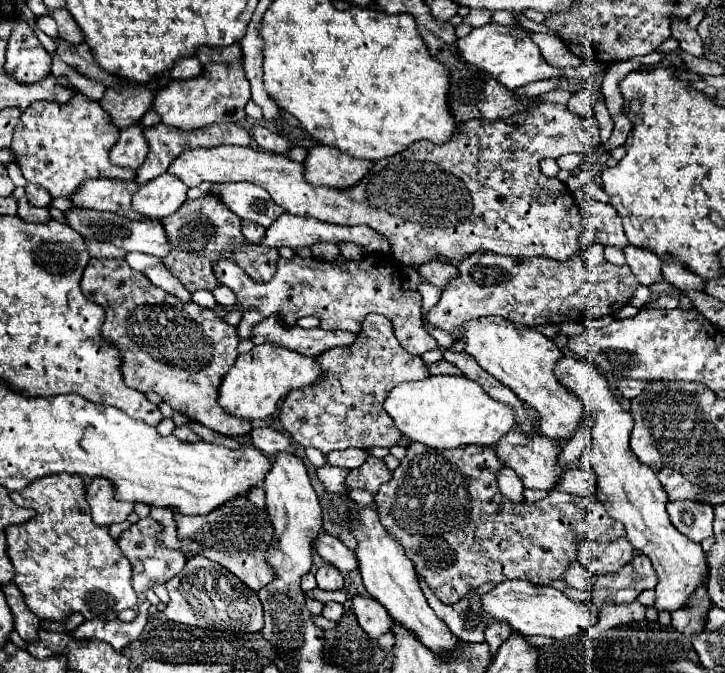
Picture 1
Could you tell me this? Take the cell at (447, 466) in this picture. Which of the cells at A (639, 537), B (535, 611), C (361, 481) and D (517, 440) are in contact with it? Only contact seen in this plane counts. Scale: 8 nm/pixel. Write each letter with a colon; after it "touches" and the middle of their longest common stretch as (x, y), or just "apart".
A: touches (611, 516)
B: touches (525, 580)
C: touches (384, 482)
D: touches (497, 456)

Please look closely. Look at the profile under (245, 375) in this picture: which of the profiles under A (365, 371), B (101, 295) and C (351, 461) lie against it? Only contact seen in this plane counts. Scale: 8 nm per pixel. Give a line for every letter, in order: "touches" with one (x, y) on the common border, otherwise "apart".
A: touches (308, 384)
B: touches (217, 396)
C: apart

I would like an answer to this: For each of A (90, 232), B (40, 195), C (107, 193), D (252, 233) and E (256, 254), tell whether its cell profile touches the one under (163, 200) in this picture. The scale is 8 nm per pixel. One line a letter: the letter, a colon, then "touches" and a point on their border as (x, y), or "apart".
A: touches (152, 218)
B: apart
C: touches (131, 205)
D: apart
E: touches (173, 211)

